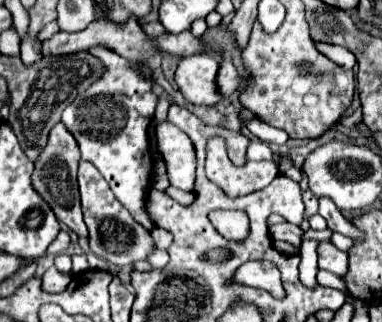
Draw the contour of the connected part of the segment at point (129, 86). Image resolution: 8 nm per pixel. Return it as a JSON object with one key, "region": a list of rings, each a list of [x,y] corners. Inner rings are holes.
{"region":[[[91,46],[89,52],[105,62],[107,72],[63,112],[63,124],[77,138],[81,158],[91,162],[103,174],[115,198],[131,212],[131,216],[143,228],[153,230],[145,210],[147,188],[151,184],[149,178],[153,172],[147,128],[155,116],[157,96],[151,90],[151,82],[143,80],[143,76],[139,76],[139,72],[135,72],[125,58],[107,46]]]}

